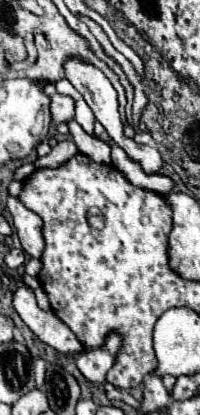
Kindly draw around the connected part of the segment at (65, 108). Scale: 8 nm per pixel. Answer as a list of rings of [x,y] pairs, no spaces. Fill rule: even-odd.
[[[46,90],[46,94],[52,98],[50,112],[52,112],[54,124],[62,124],[74,118],[74,100],[70,96],[62,96],[56,90]]]

